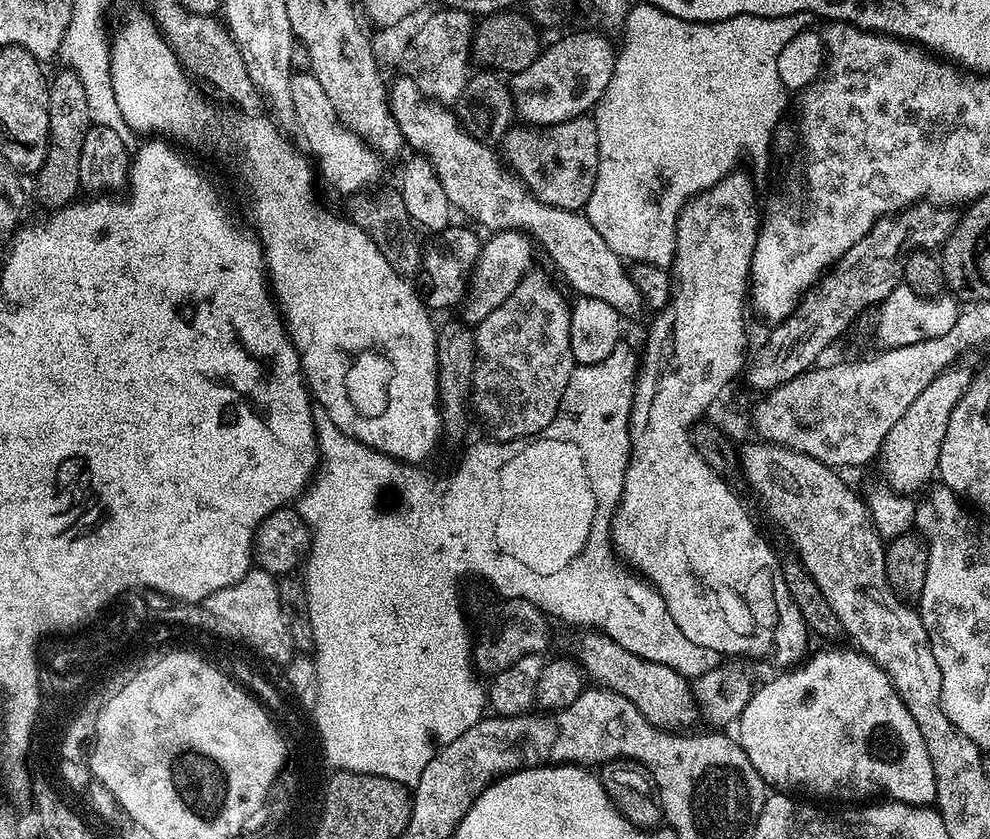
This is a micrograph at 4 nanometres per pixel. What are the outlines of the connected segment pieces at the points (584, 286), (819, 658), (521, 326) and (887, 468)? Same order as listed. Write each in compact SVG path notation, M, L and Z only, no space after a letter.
M397 76L388 89L394 122L402 130L405 145L413 153L423 154L434 166L438 182L442 182L442 190L446 190L446 198L457 213L465 212L473 225L481 224L492 234L504 229L519 229L527 234L548 251L549 258L576 294L609 303L624 318L645 310L645 298L633 282L625 261L606 246L606 238L594 230L587 215L543 204L505 167L497 149L469 132L451 107L427 99L420 92L419 83L410 77Z
M828 646L825 652L811 653L802 663L785 669L784 672L766 684L760 685L753 691L751 700L746 704L746 709L737 721L737 741L743 746L743 752L750 758L751 764L759 772L759 776L765 780L769 787L784 792L806 792L824 798L858 798L862 800L870 798L872 794L885 792L883 795L889 800L900 800L903 804L931 805L936 798L936 787L934 786L934 766L930 762L930 750L926 750L926 742L922 739L922 733L906 710L902 698L898 698L898 690L890 682L890 678L876 665L869 656L855 647L836 648L840 646Z
M529 270L518 282L517 288L486 318L475 325L476 357L472 371L470 408L476 411L480 424L487 435L496 442L511 442L536 436L556 416L560 399L570 382L574 367L570 350L569 301L552 285L544 272Z
M968 358L957 360L949 368L939 372L934 382L923 388L918 398L914 398L914 402L910 402L910 410L906 410L906 414L902 414L902 418L894 422L878 455L878 465L880 464L881 470L884 471L883 483L887 487L901 494L916 494L929 483L927 480L931 476L933 479L937 475L942 454L942 438L946 438L950 414L972 385L973 375L974 367L972 368Z

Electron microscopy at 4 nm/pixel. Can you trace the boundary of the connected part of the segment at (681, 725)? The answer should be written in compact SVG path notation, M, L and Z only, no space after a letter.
M584 630L579 634L581 636L576 644L574 659L583 668L585 677L593 685L622 694L622 698L630 698L630 702L638 706L640 713L655 728L691 729L688 727L698 720L698 705L696 693L690 687L689 677L670 670L670 666L662 666L658 662L638 658L638 654L630 654L630 650L622 650L618 642L614 642L603 632Z

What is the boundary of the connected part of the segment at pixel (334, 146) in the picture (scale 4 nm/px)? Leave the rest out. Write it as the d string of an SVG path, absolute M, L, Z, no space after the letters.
M293 71L290 94L294 98L295 127L300 128L300 136L308 143L307 151L319 175L320 172L324 175L325 182L340 192L356 192L352 194L363 193L360 192L363 188L378 183L381 157L365 140L358 138L358 134L354 134L341 122L340 115L334 110L332 100L326 98L326 90L322 90L322 82L318 82L316 75L311 71Z

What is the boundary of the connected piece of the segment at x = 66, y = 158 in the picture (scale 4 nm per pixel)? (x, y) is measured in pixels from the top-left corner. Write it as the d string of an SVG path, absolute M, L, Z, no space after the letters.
M61 67L56 77L48 80L48 149L46 162L42 162L39 172L35 173L36 196L48 207L48 210L63 208L73 203L76 192L81 191L78 178L78 158L82 154L82 142L89 128L93 127L90 110L86 107L86 90L82 87L82 78L71 68Z

